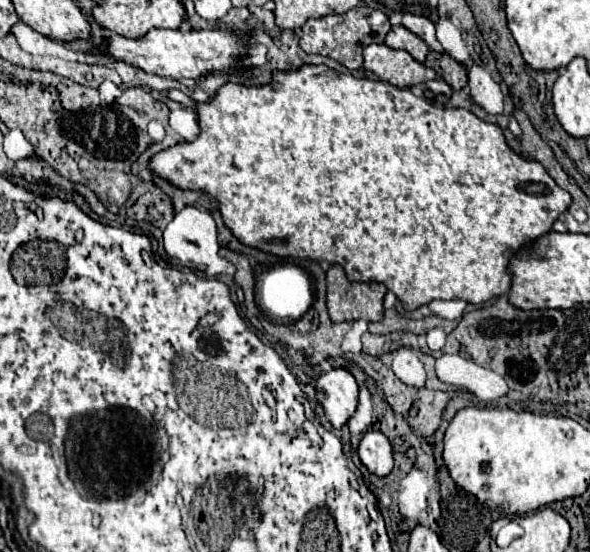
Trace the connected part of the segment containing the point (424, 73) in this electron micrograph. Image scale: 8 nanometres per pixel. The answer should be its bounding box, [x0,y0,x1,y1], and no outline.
[364,45,436,89]

